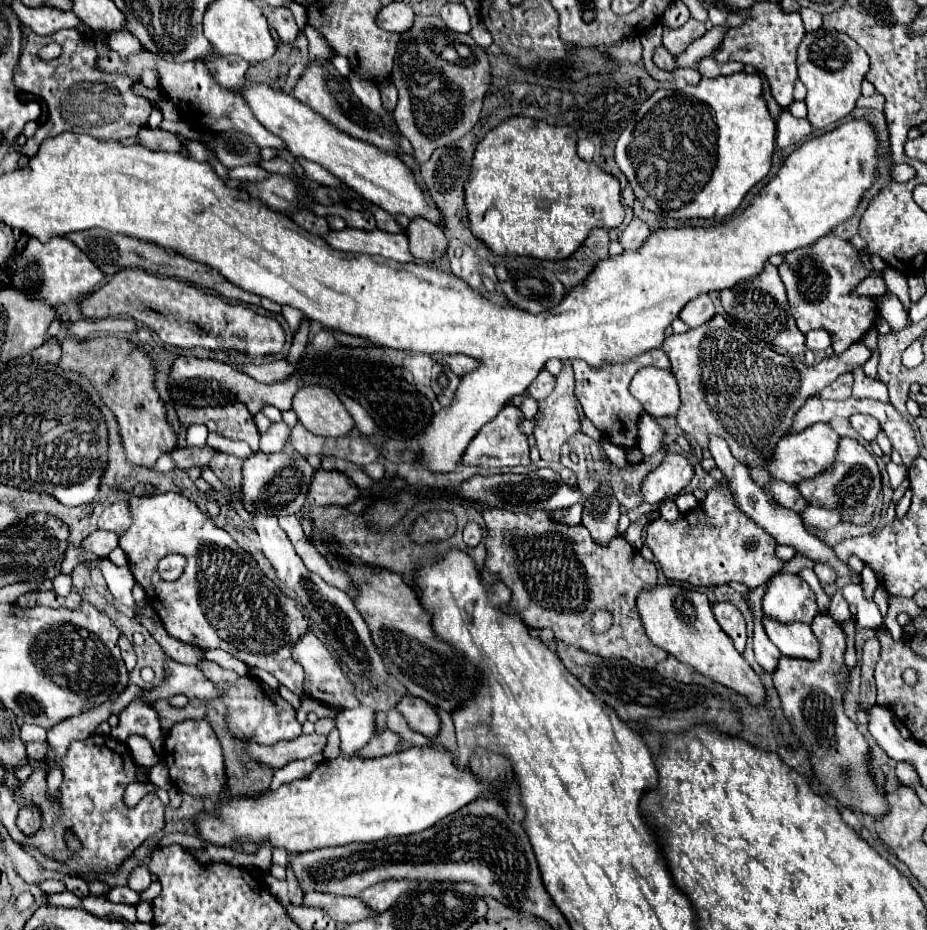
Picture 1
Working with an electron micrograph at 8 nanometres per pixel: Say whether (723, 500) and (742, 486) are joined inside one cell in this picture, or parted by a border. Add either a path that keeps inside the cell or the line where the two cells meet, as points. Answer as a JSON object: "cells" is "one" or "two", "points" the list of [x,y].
{"cells":"two","points":[[725,477],[729,482],[729,487],[737,507],[740,507],[765,531],[771,533],[778,541],[778,544]]}

